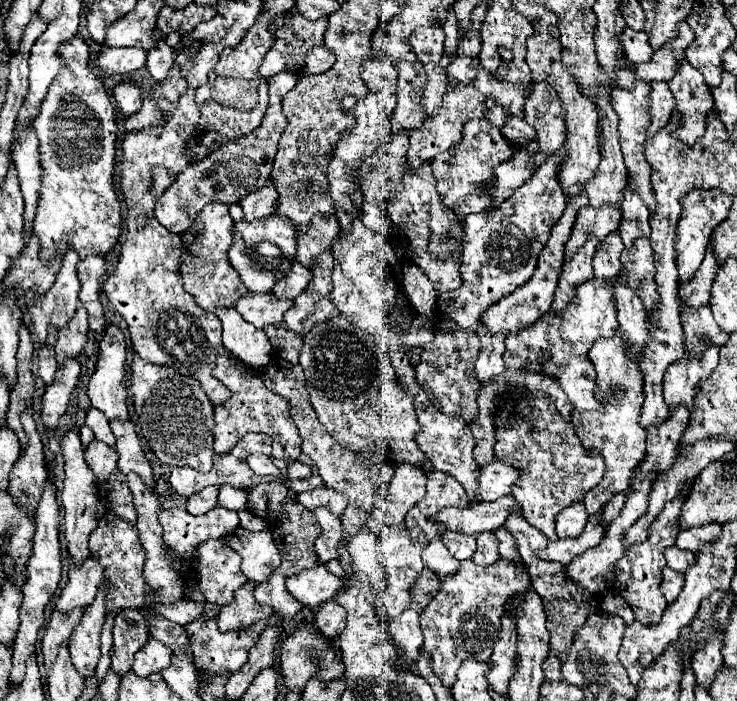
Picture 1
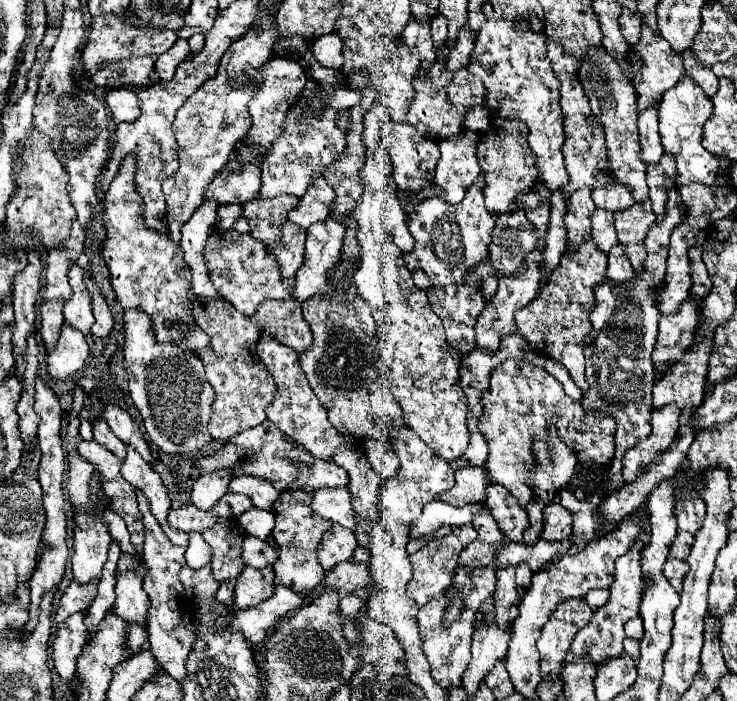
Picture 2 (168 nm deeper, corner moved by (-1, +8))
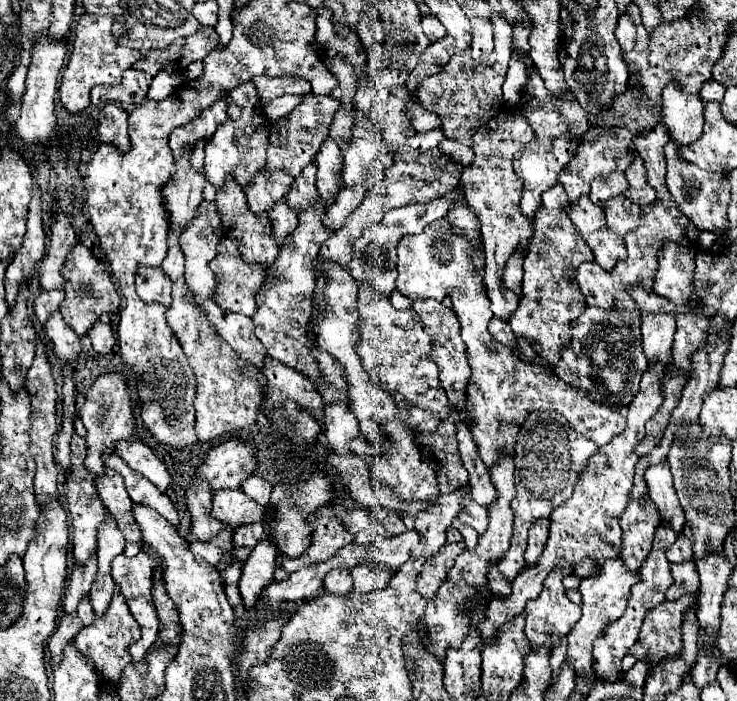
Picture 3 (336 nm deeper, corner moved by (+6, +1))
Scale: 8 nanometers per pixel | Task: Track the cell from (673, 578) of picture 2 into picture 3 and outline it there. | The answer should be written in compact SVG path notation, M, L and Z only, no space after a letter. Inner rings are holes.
M694 561L674 563L670 569L672 569L674 585L666 591L666 599L668 601L676 601L682 595L688 595L688 593L696 593L698 591L700 579L698 579L698 571L694 567Z

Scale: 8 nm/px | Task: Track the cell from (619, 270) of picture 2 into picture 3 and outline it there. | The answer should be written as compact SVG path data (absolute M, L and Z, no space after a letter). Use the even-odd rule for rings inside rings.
M604 227L602 231L594 231L594 233L590 233L584 239L586 239L586 245L592 249L594 259L606 271L614 269L614 263L618 259L626 257L626 249L624 249L622 237L614 235L614 231L608 231L608 227Z

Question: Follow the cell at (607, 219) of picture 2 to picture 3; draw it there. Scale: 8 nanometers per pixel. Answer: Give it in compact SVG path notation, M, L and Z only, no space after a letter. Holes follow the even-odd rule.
M582 195L578 203L568 203L568 211L570 211L570 221L578 227L582 235L590 235L596 229L606 227L604 211L596 207L588 195Z

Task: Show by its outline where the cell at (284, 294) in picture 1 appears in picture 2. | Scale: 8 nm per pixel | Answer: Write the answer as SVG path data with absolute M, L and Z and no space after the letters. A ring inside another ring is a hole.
M285 222L283 228L283 238L275 246L275 256L281 268L281 276L285 278L295 278L297 268L303 264L303 250L305 250L305 232L299 230L295 224Z

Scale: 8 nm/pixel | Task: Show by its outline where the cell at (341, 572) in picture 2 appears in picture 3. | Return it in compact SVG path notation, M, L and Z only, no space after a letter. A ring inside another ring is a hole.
M356 565L352 569L352 581L356 593L370 593L376 589L382 589L390 577L396 573L396 569L390 569L388 565Z

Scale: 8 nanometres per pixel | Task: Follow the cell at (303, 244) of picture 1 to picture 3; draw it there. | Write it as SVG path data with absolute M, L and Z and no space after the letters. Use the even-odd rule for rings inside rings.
M310 163L310 167L306 167L306 171L302 171L302 175L298 175L298 179L294 179L290 191L286 193L286 201L296 211L302 211L302 209L318 203L316 163Z

